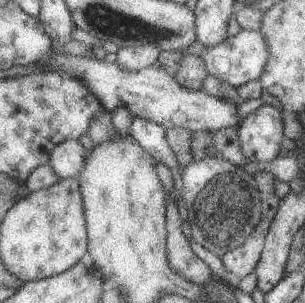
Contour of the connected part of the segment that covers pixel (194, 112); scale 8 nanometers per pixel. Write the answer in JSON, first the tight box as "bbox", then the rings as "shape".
{"bbox":[45,54,241,132],"shape":[[[64,54],[53,55],[46,62],[45,69],[66,69],[71,75],[80,77],[101,100],[108,112],[124,107],[133,117],[139,117],[172,129],[179,127],[195,131],[214,132],[227,128],[239,127],[241,118],[238,116],[239,106],[230,99],[222,99],[200,91],[189,90],[178,85],[173,76],[168,75],[158,64],[145,67],[136,73],[123,70],[116,62],[108,63],[96,58],[83,58]]]}

